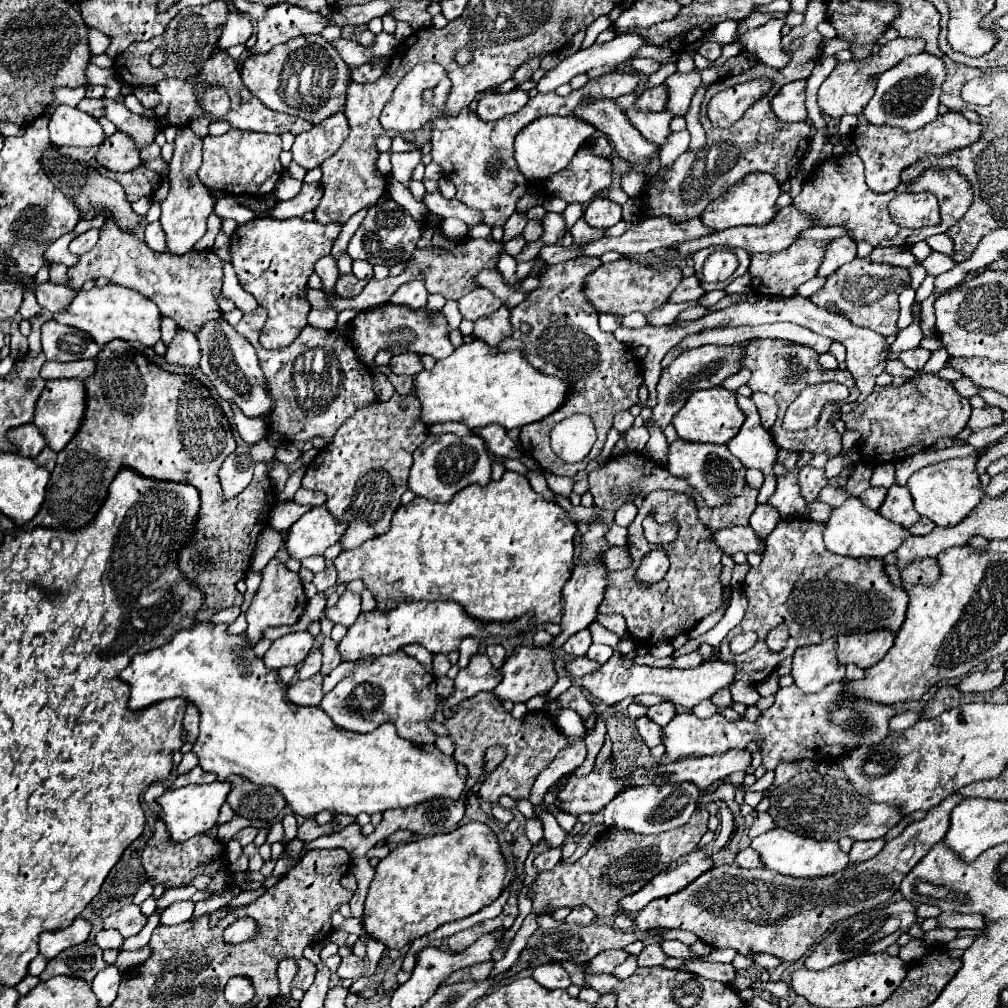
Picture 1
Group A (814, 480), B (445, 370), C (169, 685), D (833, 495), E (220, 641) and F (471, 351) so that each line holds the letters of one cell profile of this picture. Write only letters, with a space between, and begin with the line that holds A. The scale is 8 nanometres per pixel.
A
B F
C E
D

